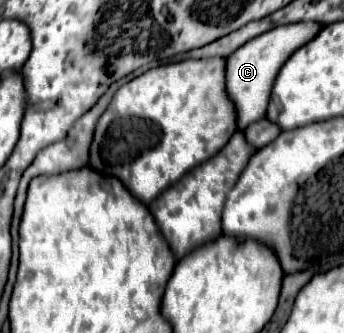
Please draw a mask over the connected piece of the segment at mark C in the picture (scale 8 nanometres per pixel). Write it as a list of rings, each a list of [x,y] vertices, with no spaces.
[[[306,22],[278,26],[278,28],[272,28],[270,32],[264,32],[262,36],[256,36],[254,40],[246,42],[244,46],[240,46],[236,52],[232,52],[226,58],[226,92],[236,110],[238,130],[244,130],[248,124],[264,118],[270,90],[272,90],[278,70],[292,56],[292,52],[298,50],[300,46],[304,46],[310,38],[314,38],[320,28],[322,28],[320,24],[306,24]]]

